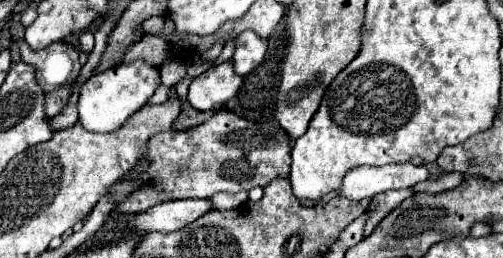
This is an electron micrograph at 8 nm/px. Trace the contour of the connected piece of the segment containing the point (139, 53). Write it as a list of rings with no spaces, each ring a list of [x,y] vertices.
[[[145,35],[141,41],[127,47],[121,63],[133,63],[135,59],[143,59],[155,67],[161,67],[161,63],[169,57],[169,43],[155,35]]]

